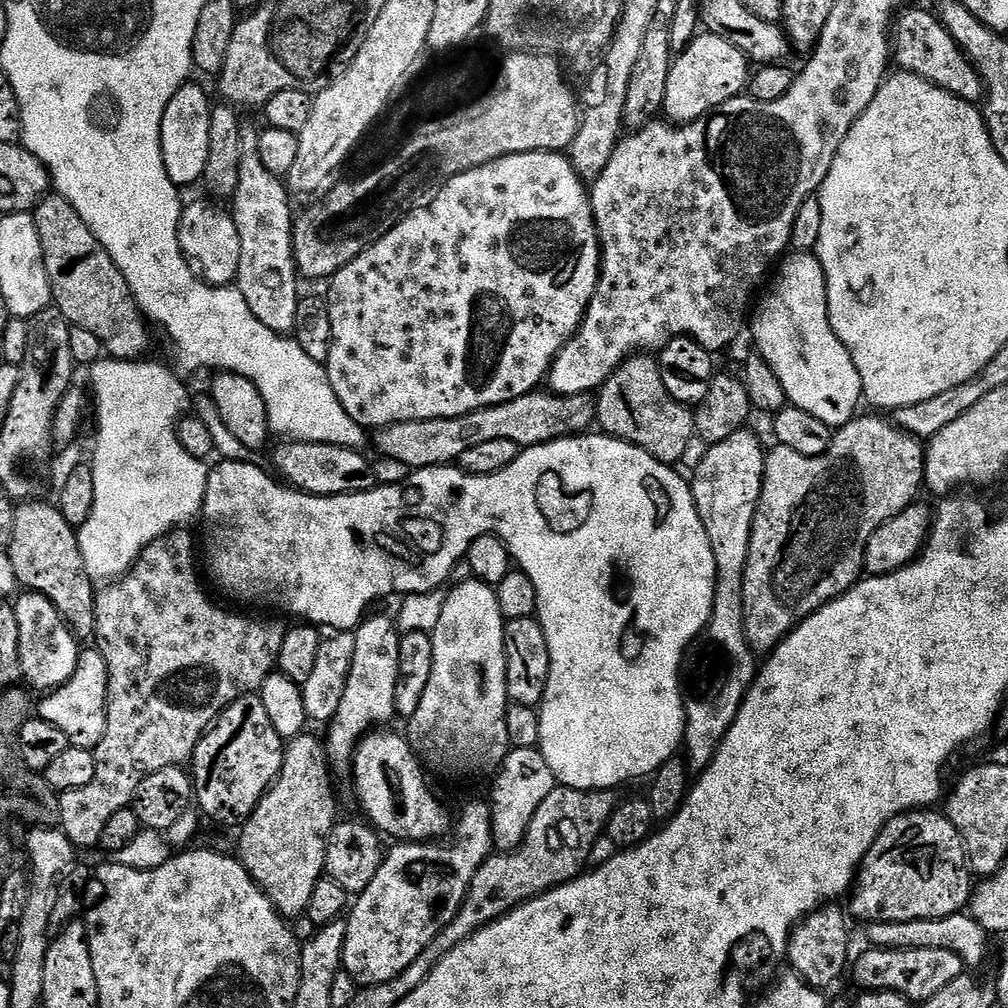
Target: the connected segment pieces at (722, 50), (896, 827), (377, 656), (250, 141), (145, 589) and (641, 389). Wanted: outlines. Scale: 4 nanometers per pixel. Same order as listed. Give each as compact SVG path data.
M697 34L671 61L666 78L663 115L668 115L665 117L676 126L699 120L727 100L737 99L747 89L749 79L750 61L743 52L730 46L726 38Z
M936 810L902 812L880 831L876 841L864 855L850 889L852 901L846 904L846 908L853 917L856 915L868 924L946 918L955 912L964 912L969 907L973 891L974 876L970 871L968 853L964 851L962 838L948 821L948 817Z
M372 616L355 629L353 664L350 666L349 676L346 678L345 690L342 693L342 702L338 705L337 713L326 724L328 736L324 740L324 753L328 756L328 763L337 777L347 777L350 772L352 756L360 744L361 736L373 731L374 726L384 726L388 719L396 716L396 703L394 690L397 686L398 674L398 646L401 633L398 631L396 621L389 616Z
M248 126L240 129L240 165L238 188L230 198L230 215L236 224L241 256L238 258L235 287L242 290L246 306L254 310L254 318L279 334L291 333L294 310L298 310L296 262L292 258L292 226L294 211L288 205L290 193L281 177L270 174L258 158L257 133Z
M173 530L167 536L161 536L160 539L152 544L147 544L144 547L144 553L136 559L129 572L125 572L123 576L105 583L97 591L96 605L94 606L94 618L96 619L94 646L100 651L102 658L106 658L106 670L108 671L106 734L102 734L102 742L98 742L98 746L94 750L96 754L94 782L90 782L90 786L82 786L82 790L70 790L69 792L59 793L60 818L58 827L61 832L66 834L66 838L70 838L73 849L95 849L100 843L102 829L106 827L107 820L113 814L118 814L118 810L131 805L132 799L136 796L138 786L142 786L142 782L146 782L146 778L150 778L150 774L155 774L157 770L187 765L191 761L193 754L196 753L196 748L200 745L201 738L215 724L216 719L222 715L224 709L236 700L241 700L244 696L259 693L265 678L273 675L274 669L277 667L286 631L285 625L271 624L268 620L255 620L252 616L243 616L240 612L227 612L226 609L219 608L204 593L204 588L200 585L200 576L196 573L196 556L192 553L192 536L184 531L188 530Z
M637 354L629 356L621 362L614 374L606 383L601 384L594 396L594 407L596 410L595 423L601 424L607 435L615 436L617 440L625 440L636 448L646 450L656 460L669 466L679 465L679 460L688 452L688 443L694 440L694 412L687 404L680 404L662 386L662 374L659 363L651 355Z

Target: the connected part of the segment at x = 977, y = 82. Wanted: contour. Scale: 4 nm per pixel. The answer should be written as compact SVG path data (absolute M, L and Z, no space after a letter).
M905 7L895 17L890 29L890 56L897 69L913 72L930 81L934 86L976 104L983 97L984 81L964 52L957 47L952 35L935 15L923 12L920 8Z

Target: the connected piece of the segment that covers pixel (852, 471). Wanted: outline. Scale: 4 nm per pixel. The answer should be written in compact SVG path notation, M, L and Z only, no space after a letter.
M863 414L857 415L850 423L844 424L842 427L835 429L832 434L832 441L830 446L822 454L817 456L807 456L806 454L798 454L798 450L790 450L786 446L781 444L776 444L772 446L772 449L769 447L767 449L766 455L764 457L764 481L762 482L762 488L760 490L760 500L756 503L756 513L754 514L754 520L752 522L752 533L750 534L749 540L749 550L748 557L746 558L746 570L744 571L744 629L746 630L746 638L748 639L749 646L752 647L752 650L756 654L768 654L771 653L772 649L784 639L788 633L793 632L793 630L807 618L807 616L813 616L818 609L826 607L831 600L836 600L842 594L846 594L850 589L857 584L861 579L862 573L864 572L864 551L866 546L870 542L870 538L874 534L874 530L878 530L878 526L882 526L890 518L894 518L894 514L902 514L902 510L906 510L912 504L917 503L918 497L916 496L922 489L925 487L924 482L924 449L925 445L921 441L917 440L915 436L907 436L904 432L900 431L895 424L889 422L887 419L884 420L883 415L872 414L876 416L863 416Z

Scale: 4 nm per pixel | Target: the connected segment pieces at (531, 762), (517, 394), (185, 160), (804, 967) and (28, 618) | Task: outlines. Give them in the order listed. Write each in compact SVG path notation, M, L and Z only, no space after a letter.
M539 747L512 748L500 763L492 784L492 843L496 852L513 852L524 841L526 830L542 802L558 787L556 775L550 770Z
M559 151L523 152L522 154L503 156L497 160L486 162L477 168L466 170L462 174L458 174L454 178L447 180L436 191L436 195L428 201L426 206L415 208L403 220L398 221L386 235L380 237L379 240L375 240L361 256L351 260L344 269L331 277L330 283L327 285L329 288L328 292L326 291L326 299L328 301L328 309L330 310L330 334L332 335L332 341L330 342L330 354L328 355L326 367L328 377L330 378L330 386L334 390L334 398L338 398L338 402L342 404L342 410L346 410L346 414L350 414L350 418L354 418L354 422L358 422L366 430L379 430L391 424L401 424L402 422L410 422L411 420L437 420L438 418L465 416L483 408L505 404L506 402L513 401L514 398L522 398L527 392L535 392L545 383L548 371L551 370L552 363L556 360L556 355L564 349L565 342L580 329L580 324L584 321L584 316L588 312L588 303L591 302L592 295L596 289L599 267L600 246L592 219L592 201L589 193L586 191L585 183L577 176L567 155L561 154Z
M195 82L184 84L174 94L174 98L170 98L170 106L166 106L166 114L162 114L162 134L160 135L162 158L170 182L185 186L184 184L199 185L203 181L206 162L210 158L210 118L213 107L213 101L208 101L207 94Z
M829 902L811 912L809 916L804 917L793 928L788 939L786 964L787 967L792 967L789 969L800 979L805 980L810 987L817 990L828 990L828 987L843 972L845 975L846 969L850 964L850 956L848 960L847 919L849 920L849 917L839 903Z
M25 591L15 597L14 607L18 622L18 654L23 683L29 689L37 688L40 694L47 694L53 688L65 684L70 674L74 674L80 661L81 645L55 606L42 594Z

